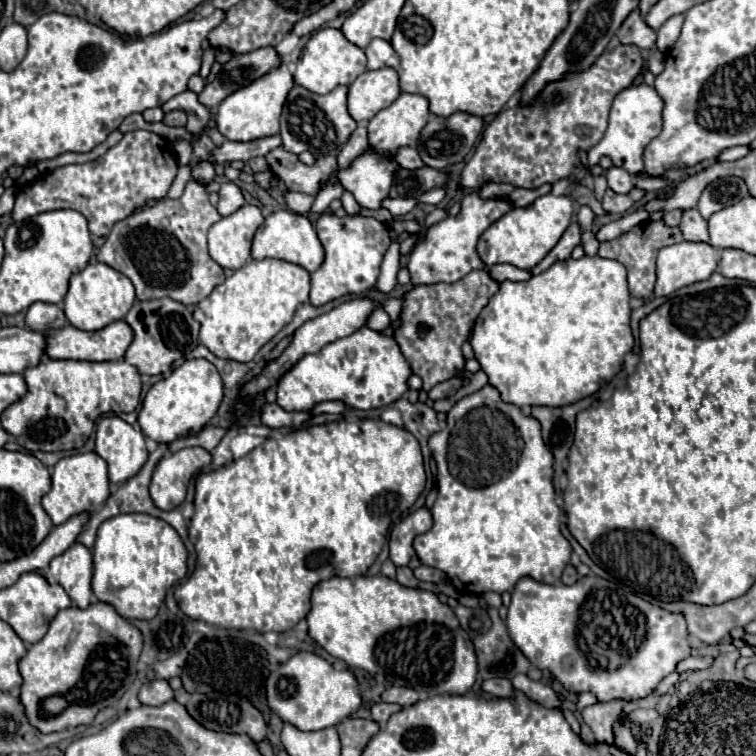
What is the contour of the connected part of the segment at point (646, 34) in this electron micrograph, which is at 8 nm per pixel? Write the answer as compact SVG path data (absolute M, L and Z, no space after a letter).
M638 8L624 20L616 36L622 44L632 44L640 50L650 50L656 44L656 32L650 26L646 26Z

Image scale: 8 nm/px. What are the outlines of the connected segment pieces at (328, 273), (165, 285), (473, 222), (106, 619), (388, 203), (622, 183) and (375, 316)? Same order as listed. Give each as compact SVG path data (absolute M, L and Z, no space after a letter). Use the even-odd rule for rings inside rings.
M324 212L316 222L316 234L324 246L326 258L324 264L312 272L310 302L314 306L322 306L344 294L364 294L376 284L384 252L390 244L390 230L386 224L364 216L338 218L332 212Z
M190 180L180 198L160 200L156 206L138 210L116 222L96 258L128 276L138 300L170 296L186 306L198 304L214 286L224 282L224 270L208 256L206 248L206 234L220 218L208 200L206 186Z
M476 190L468 192L462 200L462 210L458 216L446 216L442 222L434 224L432 228L428 228L428 232L424 234L424 238L414 246L412 254L410 254L410 262L408 262L408 270L412 276L412 284L436 284L436 282L458 282L462 280L466 274L470 274L470 270L484 270L484 262L476 250L478 246L478 238L488 230L490 224L494 224L498 218L502 218L506 212L510 210L510 202L504 198L488 198L484 200Z
M96 602L86 610L60 610L50 622L46 636L32 644L26 656L20 660L20 674L24 680L20 688L20 702L26 710L26 718L30 718L30 726L42 734L88 726L100 710L114 706L130 688L136 678L136 662L140 652L140 630L118 616L110 604ZM56 694L66 700L66 708L52 716L44 708L44 698Z
M386 198L384 202L382 202L382 206L384 208L388 208L394 216L400 216L400 214L406 214L406 212L410 212L415 206L418 200L402 200L402 198ZM404 202L408 202L408 206L404 206Z
M612 166L612 168L606 172L606 178L608 178L608 188L612 188L612 190L618 192L618 194L628 194L628 192L634 188L632 176L630 176L626 170L622 170L622 168Z
M384 310L372 312L372 318L368 320L368 328L372 328L372 330L384 330L388 326L390 326L390 316Z

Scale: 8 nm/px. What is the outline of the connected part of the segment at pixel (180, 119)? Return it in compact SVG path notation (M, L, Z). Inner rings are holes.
M174 110L174 112L164 114L164 120L162 122L166 126L184 126L186 124L186 114L182 110Z

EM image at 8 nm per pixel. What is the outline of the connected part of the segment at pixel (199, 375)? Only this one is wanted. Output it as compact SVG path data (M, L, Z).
M204 358L186 360L182 366L172 370L168 378L162 378L148 390L142 402L142 410L138 414L138 424L148 438L170 444L178 438L200 432L218 412L222 398L224 398L224 386L214 364L210 364Z

